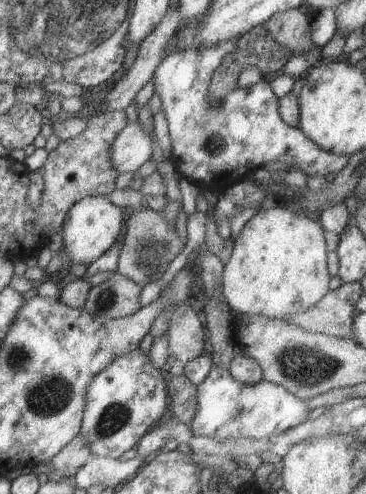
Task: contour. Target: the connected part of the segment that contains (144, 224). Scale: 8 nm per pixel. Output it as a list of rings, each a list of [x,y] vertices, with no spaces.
[[[150,209],[135,210],[126,220],[126,232],[119,250],[116,272],[144,287],[148,282],[160,280],[160,274],[164,274],[170,262],[182,249],[183,245],[175,228],[170,228],[163,216]]]

